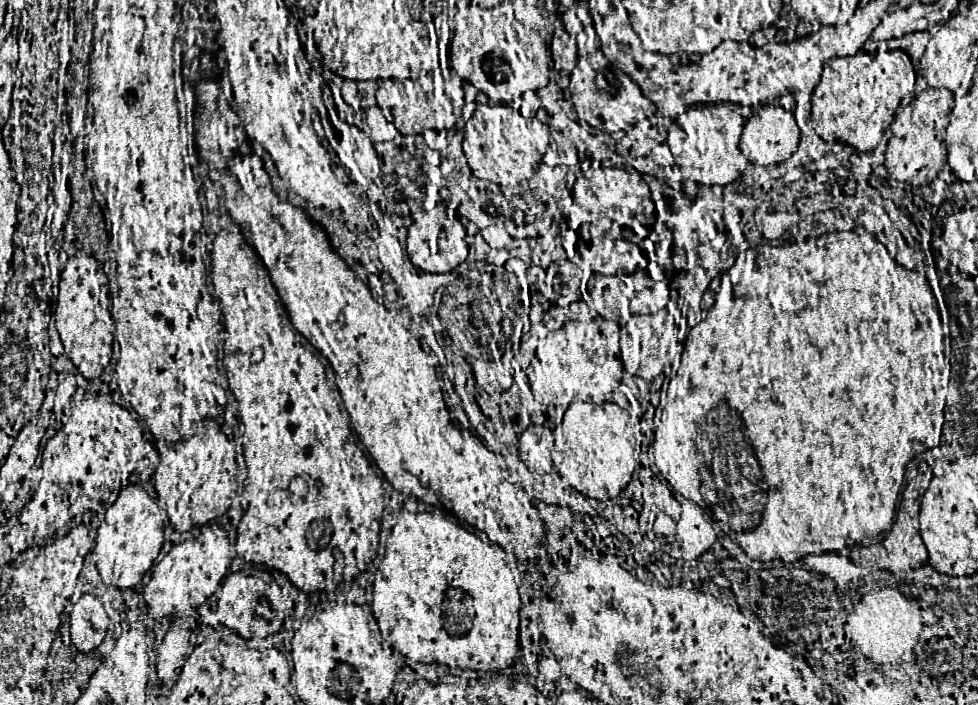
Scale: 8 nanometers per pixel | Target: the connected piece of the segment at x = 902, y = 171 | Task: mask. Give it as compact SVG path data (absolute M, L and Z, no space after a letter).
M926 87L898 109L890 125L890 137L884 159L888 173L896 181L914 187L924 187L936 179L940 167L946 161L944 131L946 131L946 117L952 109L952 101L954 95L946 87Z

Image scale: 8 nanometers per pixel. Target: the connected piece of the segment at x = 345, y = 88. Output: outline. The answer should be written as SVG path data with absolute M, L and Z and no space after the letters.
M344 81L342 83L342 99L354 111L368 111L376 105L374 101L376 83L372 81Z

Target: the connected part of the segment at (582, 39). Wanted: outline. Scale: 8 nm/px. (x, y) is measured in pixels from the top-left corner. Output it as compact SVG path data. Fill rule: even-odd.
M586 25L578 35L576 35L576 43L578 43L578 53L580 55L590 55L592 51L598 51L602 47L602 43L596 29L592 25Z

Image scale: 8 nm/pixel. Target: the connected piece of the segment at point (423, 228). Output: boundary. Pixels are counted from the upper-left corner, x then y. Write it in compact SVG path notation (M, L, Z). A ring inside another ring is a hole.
M430 209L424 211L412 227L408 227L408 237L406 237L406 253L412 261L414 267L428 271L428 273L448 273L452 267L460 265L468 257L468 233L458 221L456 213L452 209Z

